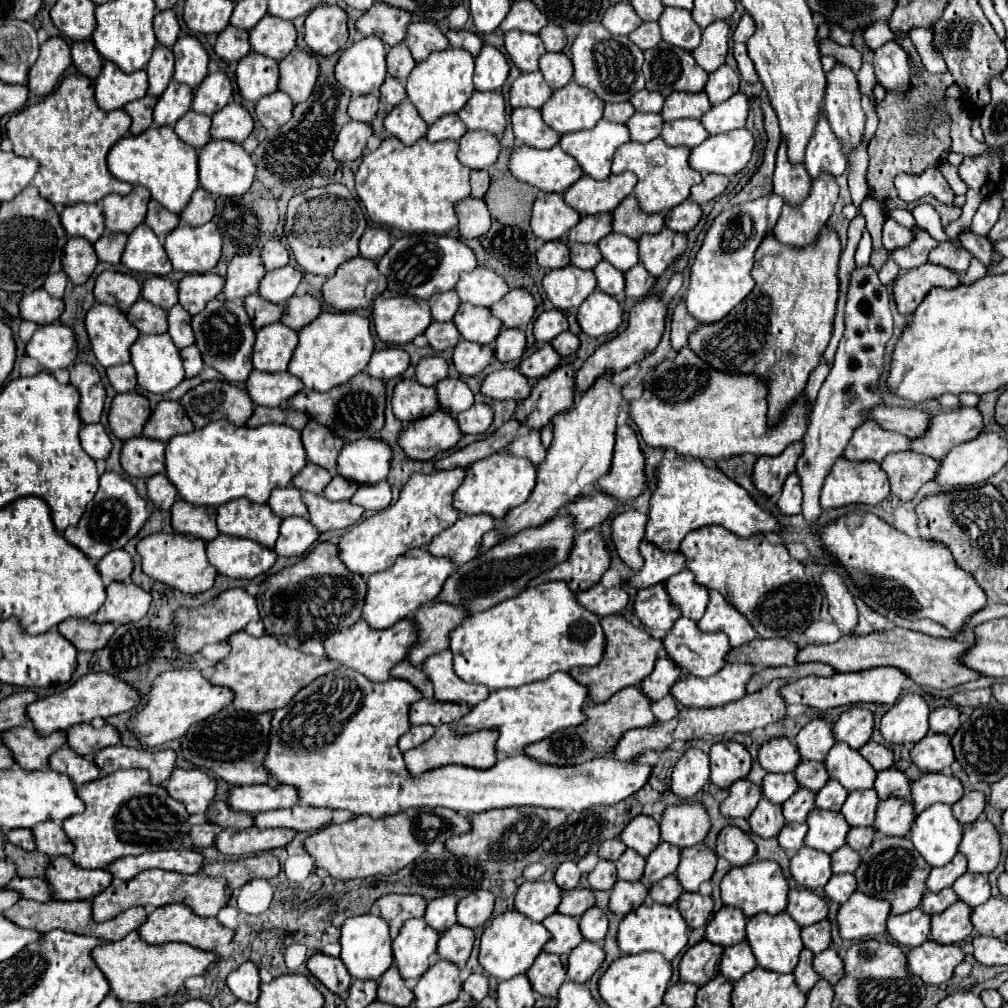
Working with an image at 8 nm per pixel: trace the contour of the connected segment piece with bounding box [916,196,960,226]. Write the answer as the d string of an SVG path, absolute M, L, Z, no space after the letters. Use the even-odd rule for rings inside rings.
M924 196L924 198L916 200L916 204L918 204L918 206L920 206L920 204L930 204L930 206L940 214L942 226L948 226L950 222L954 222L954 220L960 216L960 208L952 208L952 206L948 206L948 204L942 204L942 202L938 202L934 196Z

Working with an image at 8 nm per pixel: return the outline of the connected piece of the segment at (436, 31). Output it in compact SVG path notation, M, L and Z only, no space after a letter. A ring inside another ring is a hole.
M430 20L412 22L408 26L404 44L410 48L410 52L412 52L416 62L422 62L432 52L446 50L450 46L448 38L442 34L442 30L434 22L430 22Z

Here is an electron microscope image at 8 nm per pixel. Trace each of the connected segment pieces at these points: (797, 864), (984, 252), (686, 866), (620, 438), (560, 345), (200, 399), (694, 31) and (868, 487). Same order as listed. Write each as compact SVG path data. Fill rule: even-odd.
M804 846L790 864L792 878L804 888L824 888L832 876L830 854Z
M968 232L968 236L960 236L964 248L976 256L984 266L988 266L992 262L992 256L994 256L994 250L990 246L990 240L988 238L982 238L982 236L976 236L974 232Z
M696 844L682 850L680 868L676 870L676 876L686 892L698 892L698 886L704 880L710 880L716 870L718 856L714 850L706 848L704 844Z
M618 426L612 466L608 474L598 480L598 488L620 500L634 500L646 488L644 454L638 446L638 438L630 426Z
M562 332L560 336L556 336L556 340L552 340L552 346L556 348L556 352L560 352L562 358L568 358L568 356L572 356L578 350L580 340L572 332Z
M218 380L192 388L180 402L196 428L204 428L204 424L214 420L230 420L236 426L244 426L254 412L254 402L244 388Z
M666 8L660 18L662 40L684 50L694 50L700 44L702 28L694 22L690 10Z
M838 458L822 488L822 508L842 508L848 504L876 506L888 496L888 478L876 462L846 462Z

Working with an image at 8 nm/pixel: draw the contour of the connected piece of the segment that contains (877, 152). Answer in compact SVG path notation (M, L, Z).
M908 58L910 64L910 74L912 74L912 82L910 88L904 94L898 92L886 92L886 98L882 100L882 104L876 106L880 124L876 134L872 136L870 144L868 144L868 172L866 172L866 182L868 182L868 198L872 196L878 206L882 208L884 214L888 214L894 208L904 208L906 204L896 196L896 188L894 188L894 176L900 172L910 172L910 174L922 174L926 168L940 164L940 154L950 148L951 139L949 136L950 119L944 116L938 123L937 128L932 134L922 134L922 136L908 136L906 134L906 126L914 120L915 112L922 116L922 110L930 104L930 102L938 102L944 98L944 90L948 86L954 84L952 74L944 72L944 74L930 74L924 68L918 68L914 64L912 58Z

